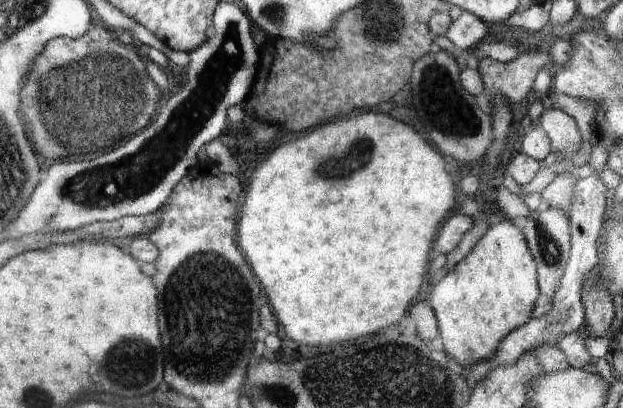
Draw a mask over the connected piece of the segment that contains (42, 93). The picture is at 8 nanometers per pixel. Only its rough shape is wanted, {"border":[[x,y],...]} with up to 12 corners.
{"border":[[96,17],[25,82],[33,148],[85,161],[143,132],[164,91]]}

